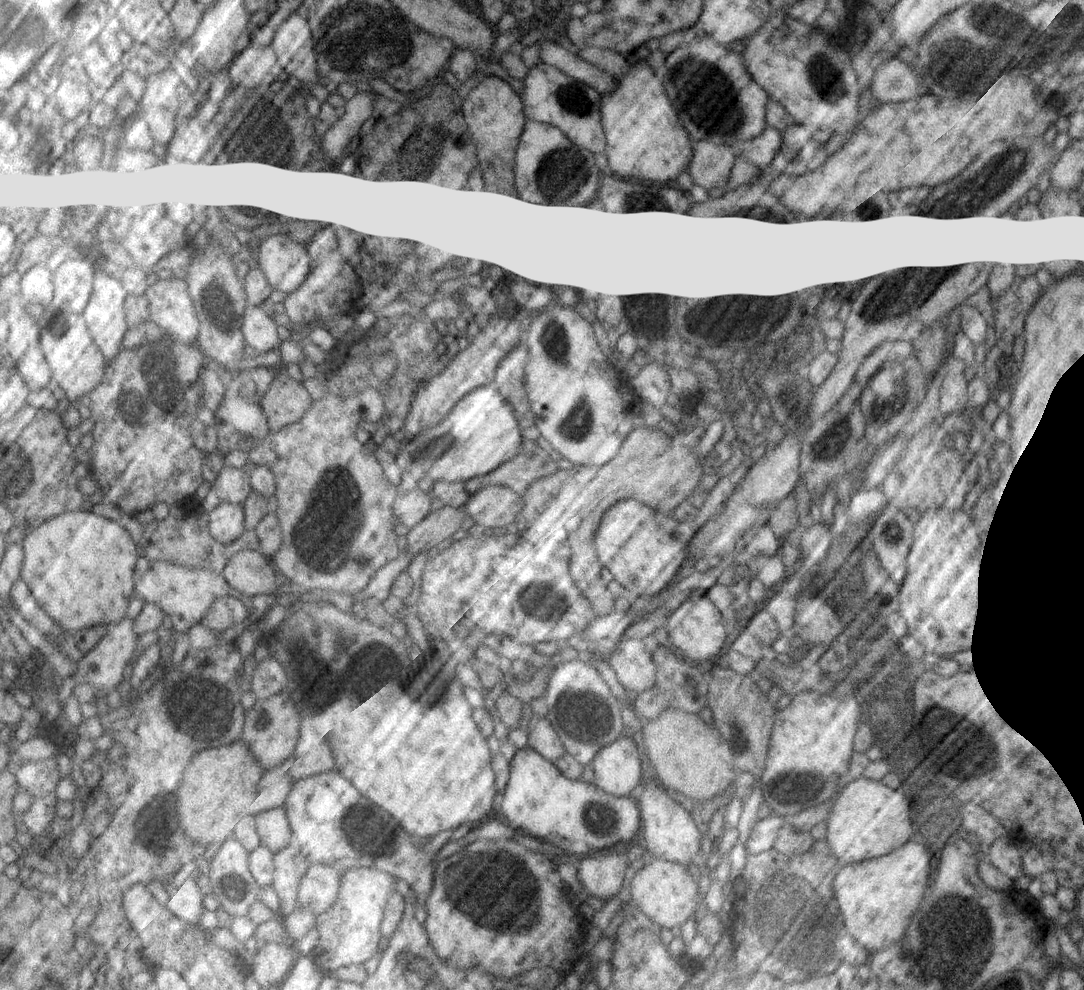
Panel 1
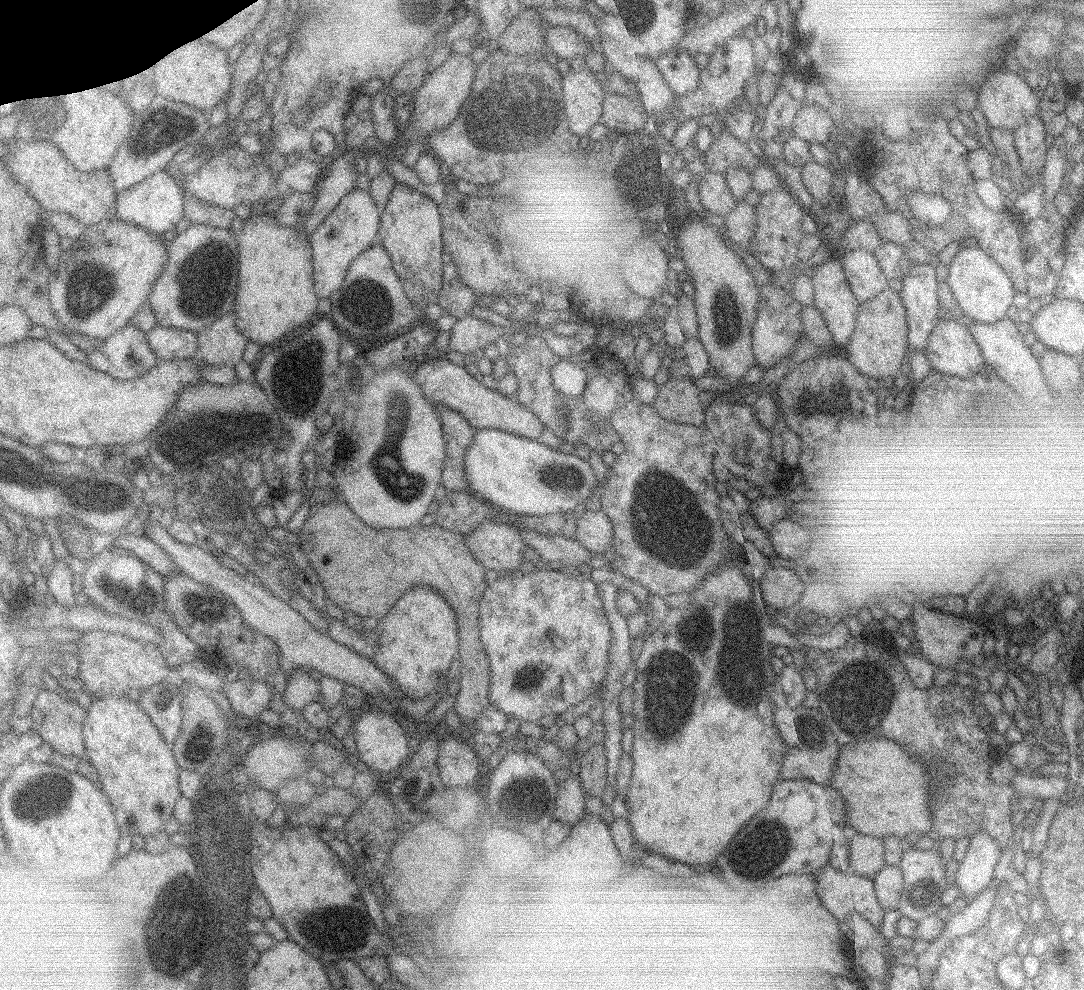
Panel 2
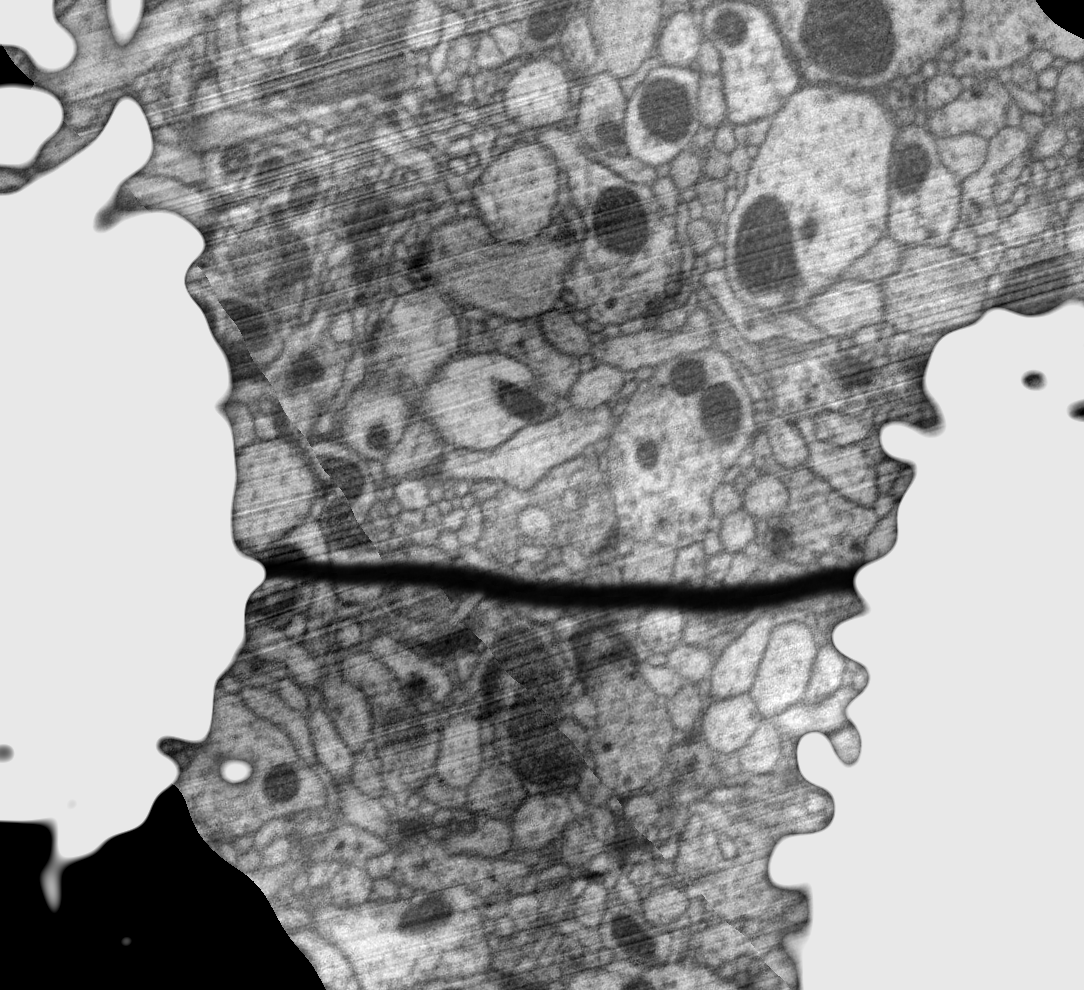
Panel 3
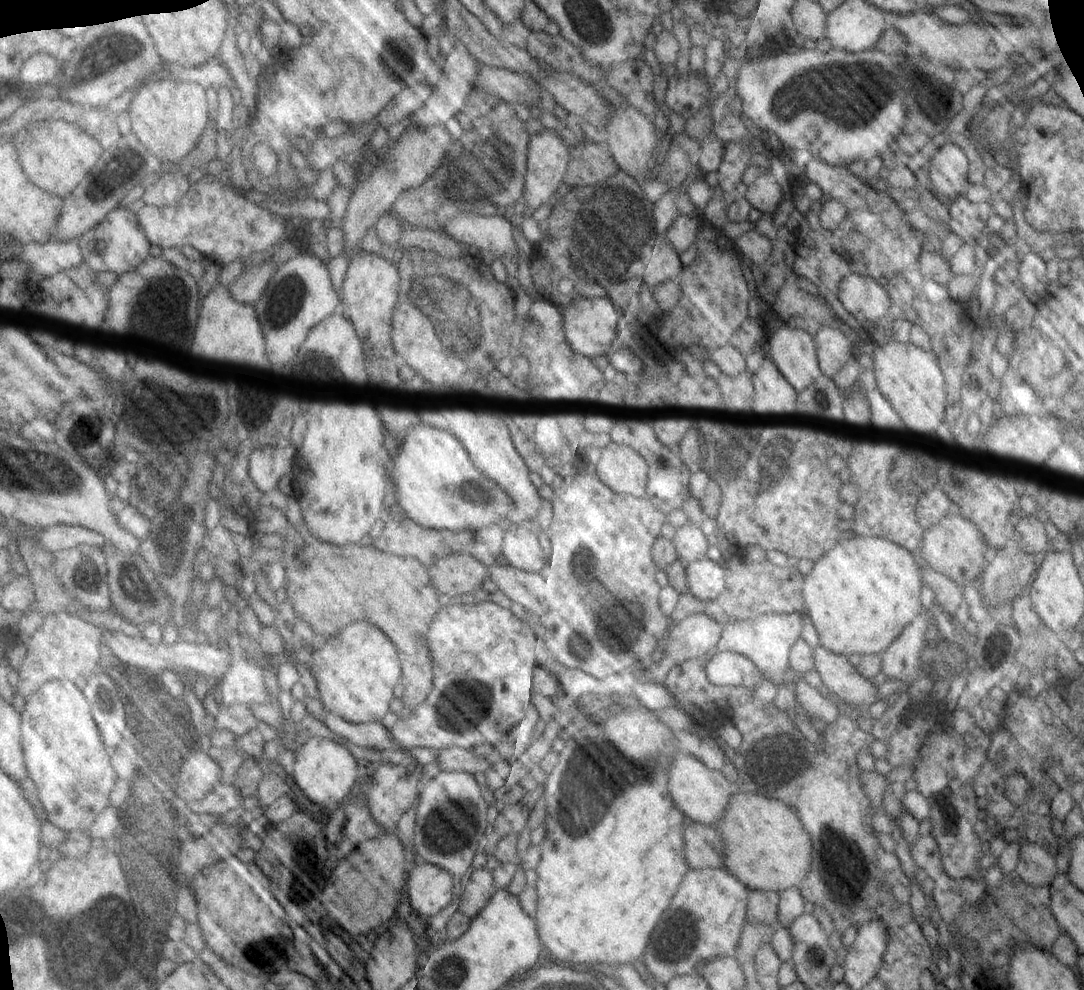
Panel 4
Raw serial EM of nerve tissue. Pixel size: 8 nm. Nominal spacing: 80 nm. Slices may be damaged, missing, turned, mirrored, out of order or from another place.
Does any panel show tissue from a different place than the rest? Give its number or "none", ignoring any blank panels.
none

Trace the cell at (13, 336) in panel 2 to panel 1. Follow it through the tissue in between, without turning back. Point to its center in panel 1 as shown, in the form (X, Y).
(895, 82)

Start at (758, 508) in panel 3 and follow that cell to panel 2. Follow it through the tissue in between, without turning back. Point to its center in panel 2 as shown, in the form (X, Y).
(791, 540)

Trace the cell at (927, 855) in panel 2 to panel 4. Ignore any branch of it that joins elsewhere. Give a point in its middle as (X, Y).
(813, 958)

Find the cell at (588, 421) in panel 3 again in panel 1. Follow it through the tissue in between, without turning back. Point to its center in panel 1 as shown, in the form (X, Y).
(475, 367)

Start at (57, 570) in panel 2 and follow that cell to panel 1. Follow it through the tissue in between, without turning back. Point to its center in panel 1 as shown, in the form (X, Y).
(953, 391)

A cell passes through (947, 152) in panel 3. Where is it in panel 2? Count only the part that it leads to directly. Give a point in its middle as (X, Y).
(839, 892)

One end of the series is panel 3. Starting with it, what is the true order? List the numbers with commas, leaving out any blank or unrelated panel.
3, 4, 1, 2

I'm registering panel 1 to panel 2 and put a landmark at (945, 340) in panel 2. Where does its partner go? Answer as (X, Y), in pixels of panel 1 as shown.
(11, 377)

